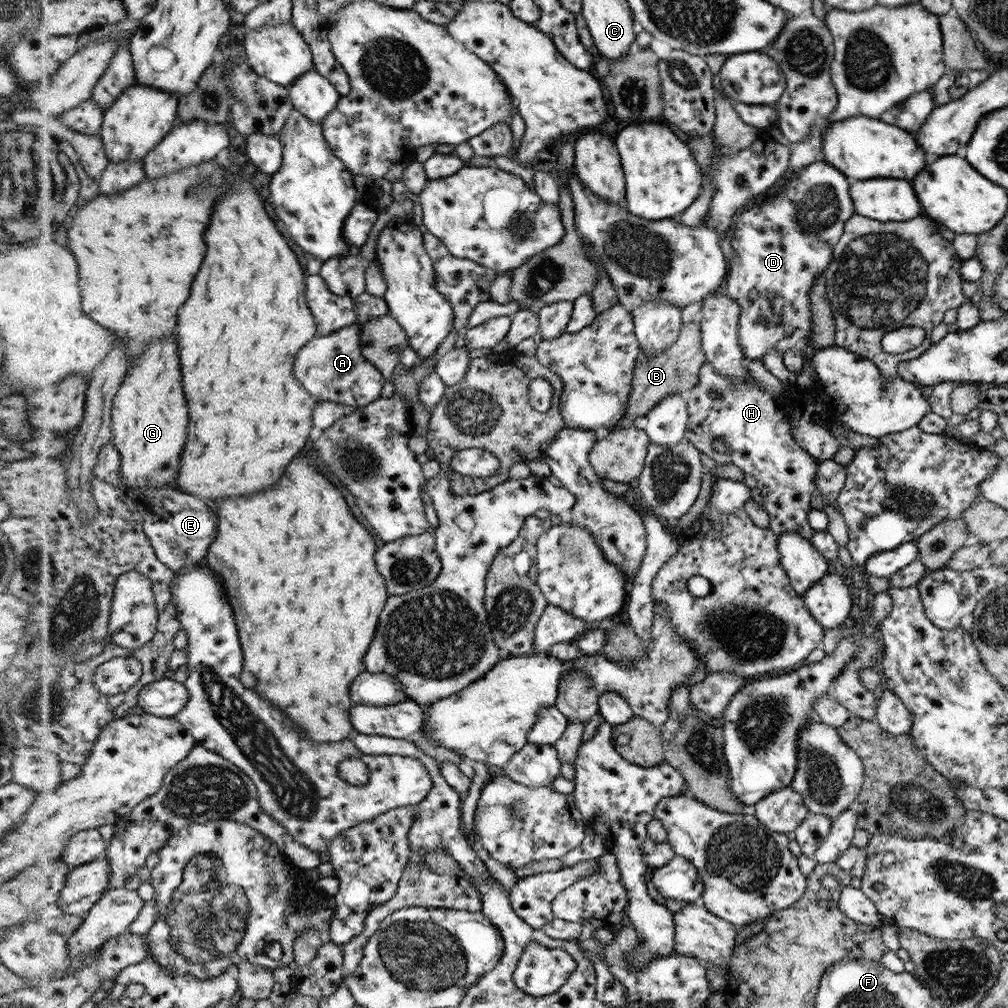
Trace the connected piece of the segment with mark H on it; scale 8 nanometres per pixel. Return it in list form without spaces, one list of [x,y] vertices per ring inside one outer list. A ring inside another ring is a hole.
[[[706,360],[699,370],[699,382],[688,390],[686,398],[688,405],[689,421],[685,438],[688,439],[698,450],[710,456],[717,464],[735,464],[744,472],[743,480],[751,490],[751,499],[758,502],[769,514],[769,529],[776,534],[796,533],[804,538],[811,539],[815,530],[810,526],[808,513],[810,512],[810,496],[814,492],[814,474],[816,462],[792,440],[788,418],[782,410],[776,408],[770,393],[764,394],[752,383],[737,383],[718,374],[717,370]],[[713,392],[720,393],[720,398],[714,398]],[[716,437],[723,438],[731,447],[730,454],[719,453],[712,447],[712,440]]]

